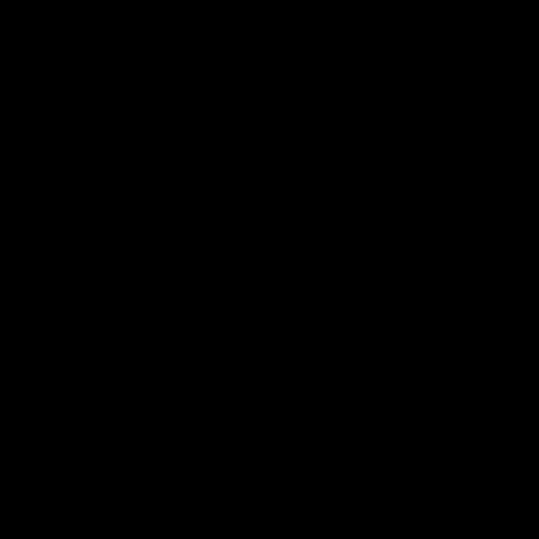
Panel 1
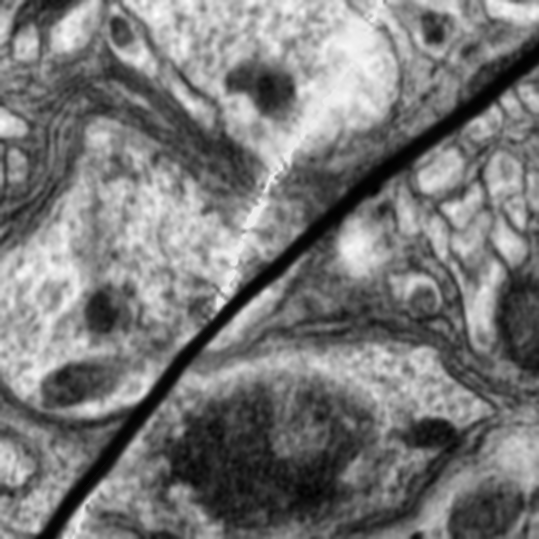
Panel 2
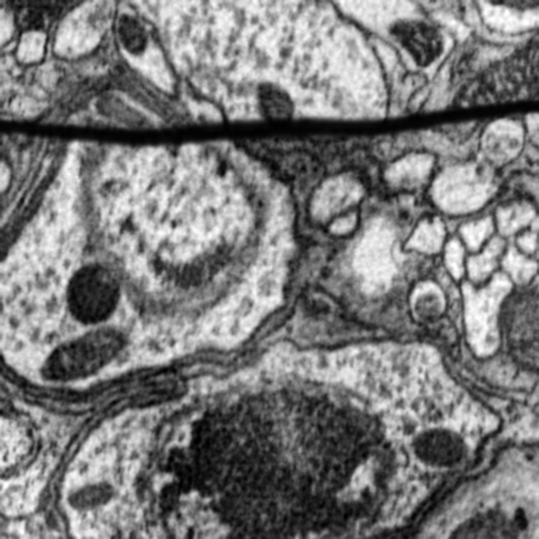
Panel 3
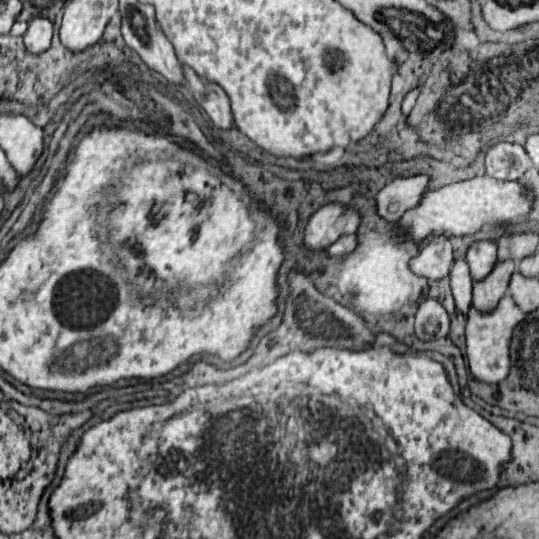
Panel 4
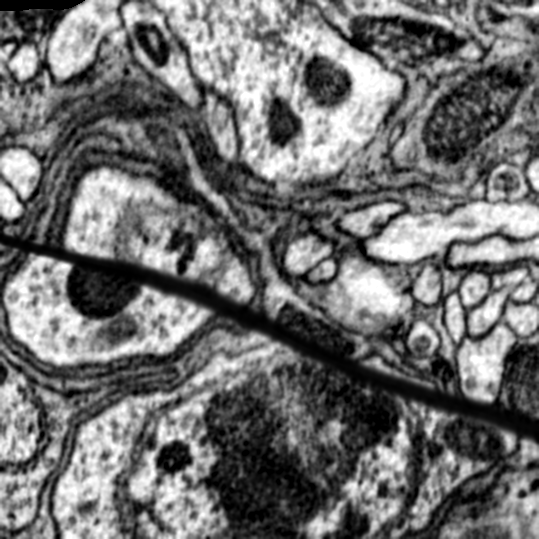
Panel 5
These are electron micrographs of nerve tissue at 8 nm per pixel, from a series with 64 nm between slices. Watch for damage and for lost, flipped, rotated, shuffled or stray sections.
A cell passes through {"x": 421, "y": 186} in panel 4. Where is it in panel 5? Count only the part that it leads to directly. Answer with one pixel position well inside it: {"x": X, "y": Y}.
{"x": 363, "y": 223}

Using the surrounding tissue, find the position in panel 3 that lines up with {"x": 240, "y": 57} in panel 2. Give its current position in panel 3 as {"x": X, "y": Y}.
{"x": 242, "y": 67}

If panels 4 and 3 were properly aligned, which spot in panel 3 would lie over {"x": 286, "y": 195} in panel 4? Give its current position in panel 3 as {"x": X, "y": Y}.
{"x": 277, "y": 178}

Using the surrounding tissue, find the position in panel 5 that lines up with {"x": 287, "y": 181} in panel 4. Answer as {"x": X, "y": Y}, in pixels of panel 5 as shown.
{"x": 272, "y": 206}

